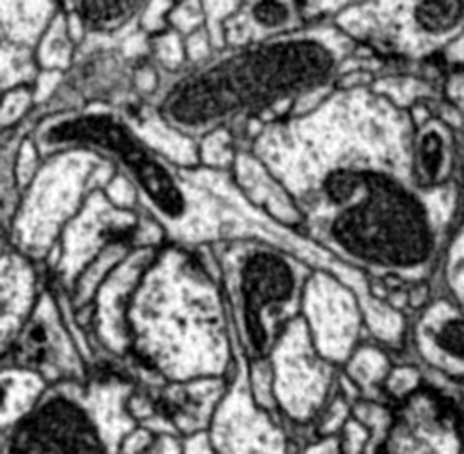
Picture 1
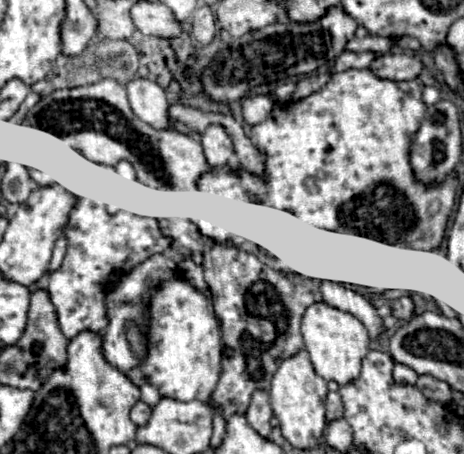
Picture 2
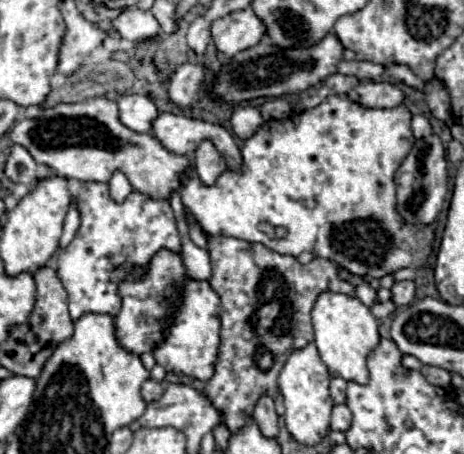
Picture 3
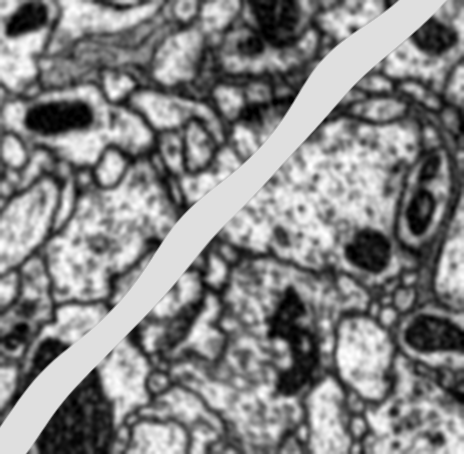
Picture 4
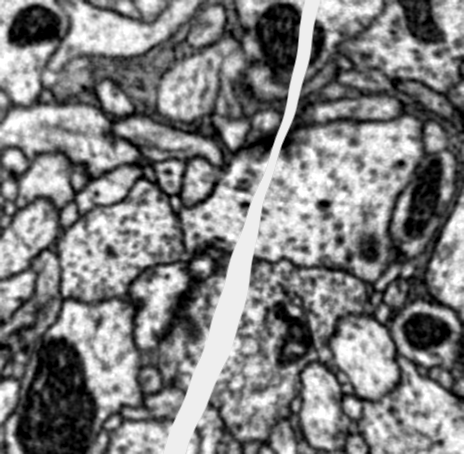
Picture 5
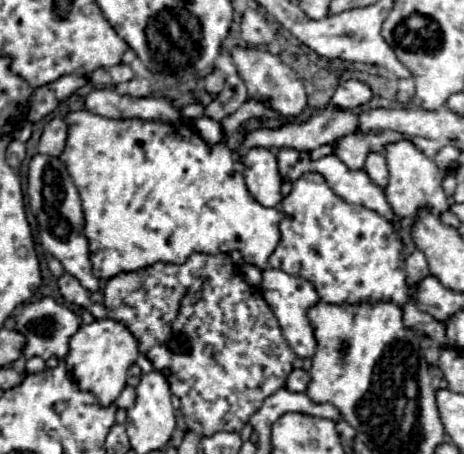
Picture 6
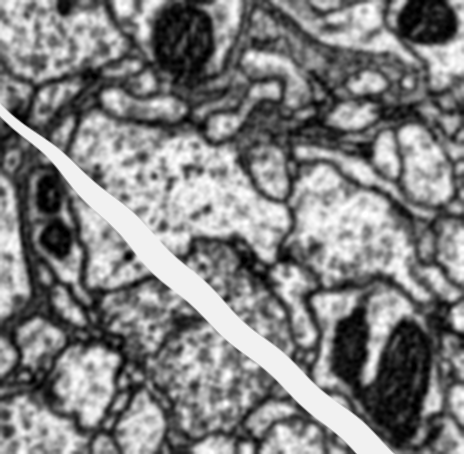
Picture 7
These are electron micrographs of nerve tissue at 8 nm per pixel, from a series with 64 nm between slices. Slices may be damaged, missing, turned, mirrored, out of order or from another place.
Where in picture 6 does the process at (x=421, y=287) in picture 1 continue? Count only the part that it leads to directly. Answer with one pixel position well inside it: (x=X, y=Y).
(x=69, y=288)

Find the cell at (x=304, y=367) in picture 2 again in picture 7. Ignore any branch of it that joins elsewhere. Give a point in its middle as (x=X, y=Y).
(x=140, y=430)

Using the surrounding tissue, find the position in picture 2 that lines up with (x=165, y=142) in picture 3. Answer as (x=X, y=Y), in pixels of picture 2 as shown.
(x=171, y=128)

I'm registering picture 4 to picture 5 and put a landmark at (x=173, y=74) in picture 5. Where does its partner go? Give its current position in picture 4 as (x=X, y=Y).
(x=162, y=46)

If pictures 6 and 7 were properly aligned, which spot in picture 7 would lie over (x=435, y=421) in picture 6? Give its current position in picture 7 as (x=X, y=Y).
(x=444, y=411)

